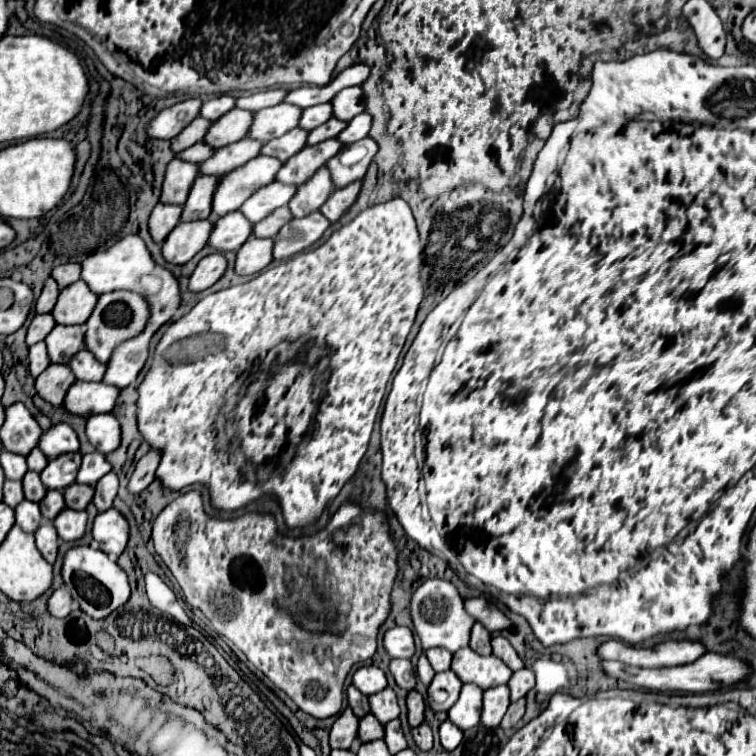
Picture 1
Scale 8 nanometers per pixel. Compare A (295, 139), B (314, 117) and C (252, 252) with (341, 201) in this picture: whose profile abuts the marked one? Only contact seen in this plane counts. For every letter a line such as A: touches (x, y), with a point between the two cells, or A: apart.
A: apart
B: apart
C: apart

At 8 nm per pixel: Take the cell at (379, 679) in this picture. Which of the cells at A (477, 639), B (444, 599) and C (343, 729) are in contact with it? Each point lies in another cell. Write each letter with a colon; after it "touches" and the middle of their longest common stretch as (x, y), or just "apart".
A: apart
B: apart
C: apart

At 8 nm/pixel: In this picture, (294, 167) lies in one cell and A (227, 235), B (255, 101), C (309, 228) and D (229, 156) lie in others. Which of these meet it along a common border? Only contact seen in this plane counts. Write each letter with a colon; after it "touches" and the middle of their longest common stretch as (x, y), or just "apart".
A: apart
B: apart
C: apart
D: apart

